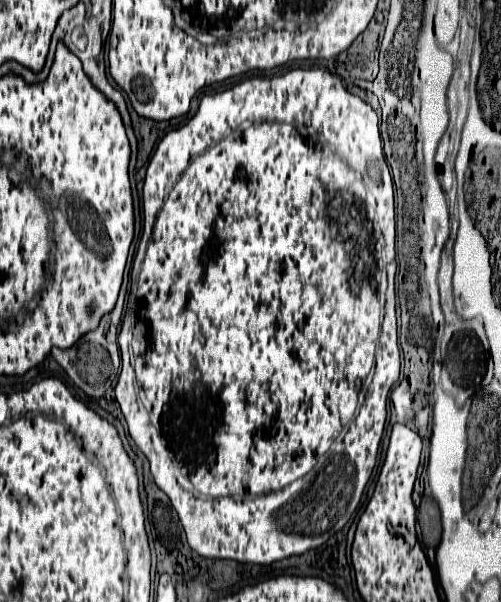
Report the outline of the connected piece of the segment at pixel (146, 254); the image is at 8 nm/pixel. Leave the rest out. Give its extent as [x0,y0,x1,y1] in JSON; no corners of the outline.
[115,69,401,565]

